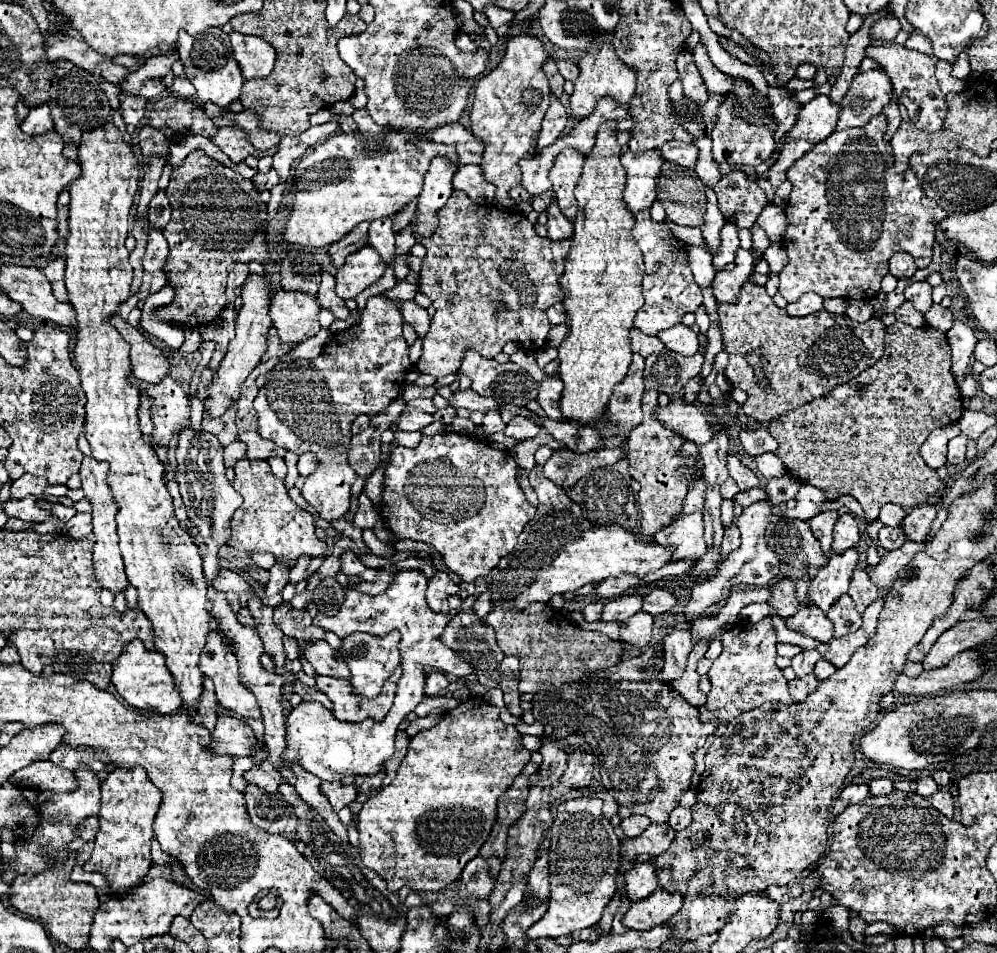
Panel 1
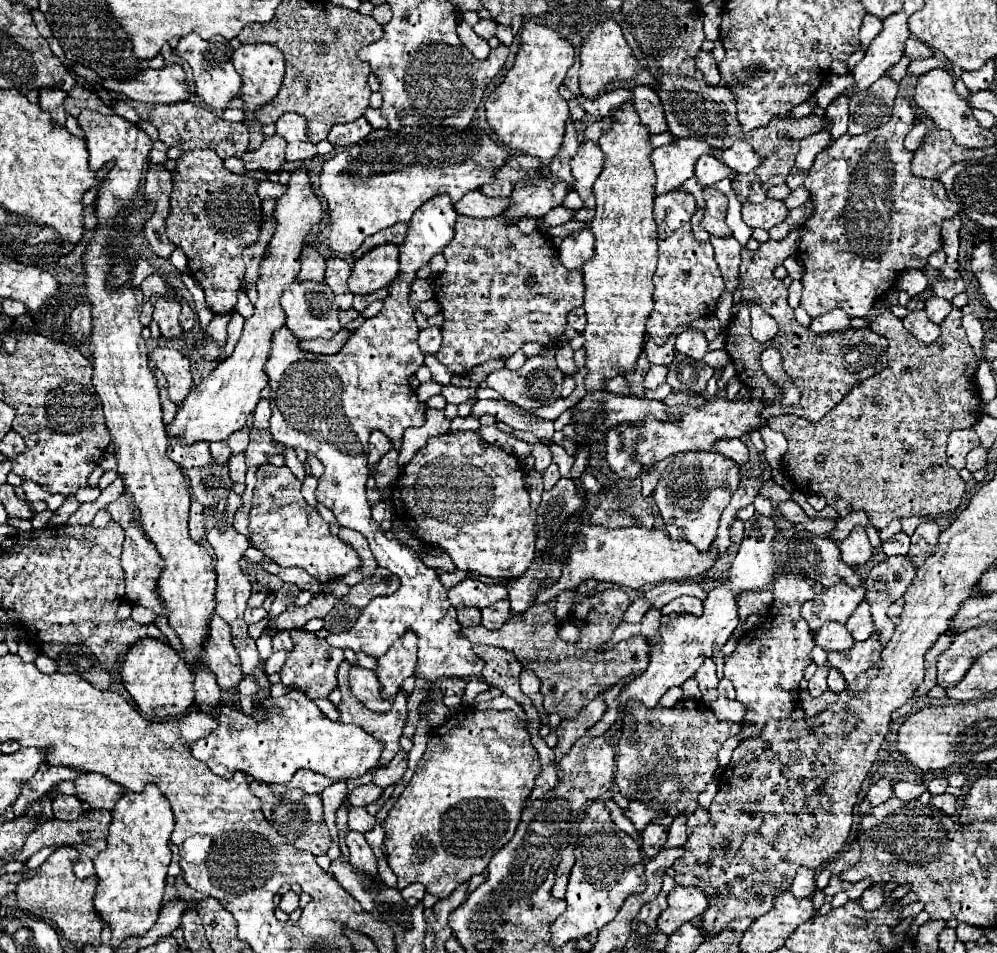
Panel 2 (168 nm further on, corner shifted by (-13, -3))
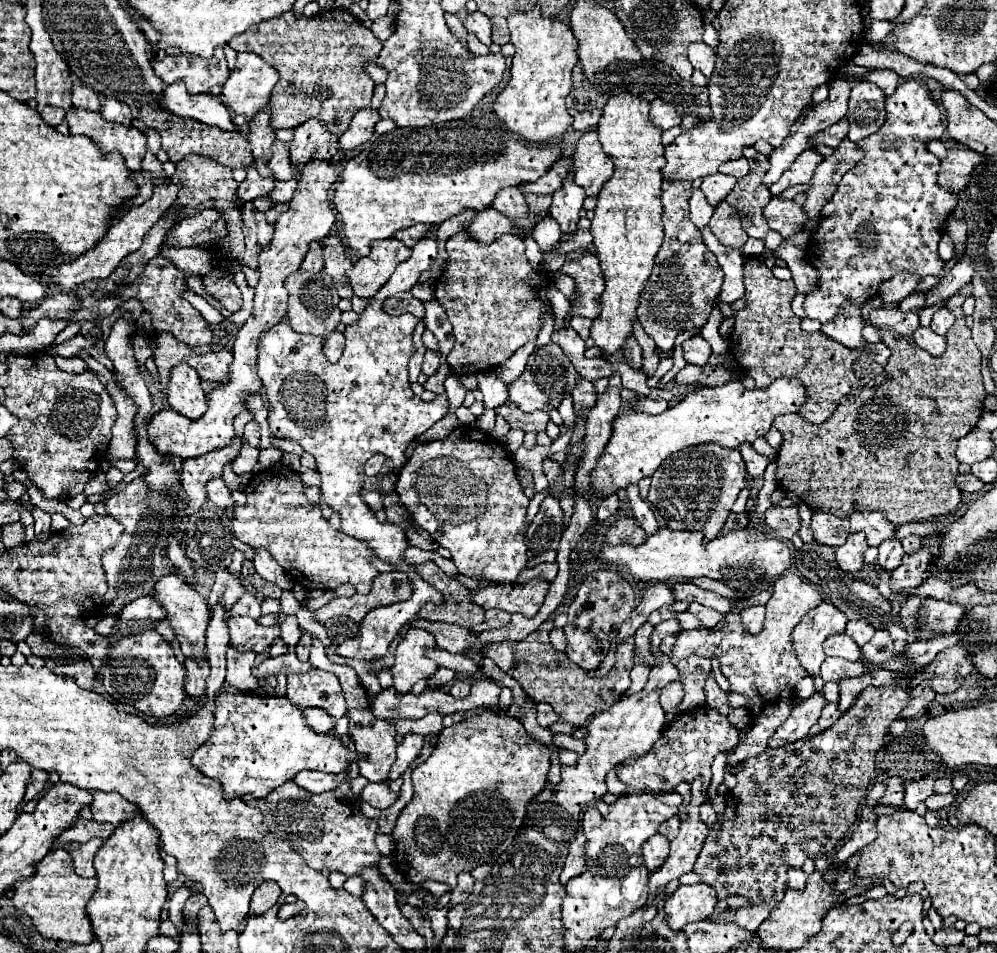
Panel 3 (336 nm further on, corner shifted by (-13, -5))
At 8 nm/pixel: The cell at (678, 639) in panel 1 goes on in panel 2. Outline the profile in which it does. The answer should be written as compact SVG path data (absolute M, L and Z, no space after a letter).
M706 659L702 663L702 667L694 675L694 679L700 685L702 701L706 701L706 703L716 701L716 697L718 697L718 677L716 677L716 667L714 667L714 661L712 659Z

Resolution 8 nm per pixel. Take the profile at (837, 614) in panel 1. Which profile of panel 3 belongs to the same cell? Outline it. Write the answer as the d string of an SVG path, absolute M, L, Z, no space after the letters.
M858 619L858 621L848 621L844 633L846 633L848 637L852 637L852 639L862 647L864 643L868 643L868 641L872 639L874 627L872 627L868 621L862 621L862 619Z

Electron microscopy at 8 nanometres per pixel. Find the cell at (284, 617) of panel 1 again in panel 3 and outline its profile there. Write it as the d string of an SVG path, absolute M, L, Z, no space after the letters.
M310 669L308 673L290 673L286 697L298 707L322 707L334 719L346 713L344 695L334 673L322 669Z

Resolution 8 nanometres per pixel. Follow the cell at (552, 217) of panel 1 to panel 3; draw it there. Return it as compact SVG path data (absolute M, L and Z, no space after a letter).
M582 255L582 259L566 261L560 269L562 273L570 275L576 281L576 291L580 291L580 307L572 311L572 315L582 315L594 319L598 313L596 297L600 297L600 291L604 291L604 275L598 265L596 255Z

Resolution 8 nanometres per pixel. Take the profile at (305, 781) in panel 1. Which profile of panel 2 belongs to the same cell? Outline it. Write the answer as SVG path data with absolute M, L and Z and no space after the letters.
M348 831L346 833L346 845L350 849L350 863L364 875L374 877L376 883L382 883L378 877L378 863L376 857L370 849L370 845L366 843L364 835L358 831Z

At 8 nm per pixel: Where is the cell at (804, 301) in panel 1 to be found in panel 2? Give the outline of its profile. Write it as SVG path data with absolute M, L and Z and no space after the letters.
M832 309L820 317L814 317L810 329L814 333L836 333L836 331L850 329L850 319L844 313L844 309Z

